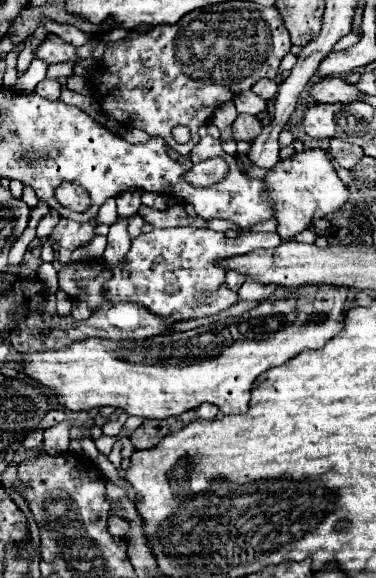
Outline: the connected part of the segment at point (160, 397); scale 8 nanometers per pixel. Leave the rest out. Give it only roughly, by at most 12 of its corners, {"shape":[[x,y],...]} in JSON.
{"shape":[[348,288],[144,342],[24,352],[72,412],[246,414],[342,328]]}

